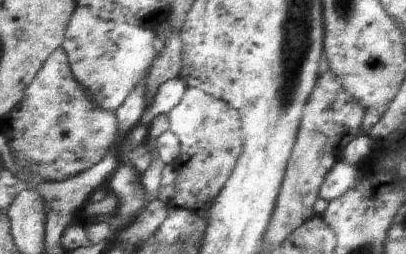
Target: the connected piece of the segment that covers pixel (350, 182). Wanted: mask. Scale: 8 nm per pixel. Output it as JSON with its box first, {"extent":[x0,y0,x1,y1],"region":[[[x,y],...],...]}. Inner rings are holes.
{"extent":[319,161,359,202],"region":[[[337,161],[322,183],[319,198],[324,202],[330,202],[355,187],[359,181],[359,169],[358,164],[344,164]]]}

